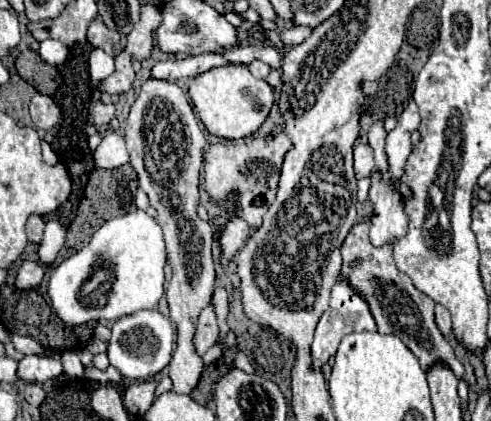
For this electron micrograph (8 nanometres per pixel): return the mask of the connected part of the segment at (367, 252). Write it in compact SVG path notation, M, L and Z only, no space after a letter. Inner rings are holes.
M369 223L353 225L353 229L349 231L349 235L341 247L341 253L343 253L343 269L341 271L349 279L349 283L367 299L371 313L377 321L379 333L397 335L399 339L403 339L403 343L419 359L423 371L429 371L435 363L443 363L457 377L463 377L461 361L455 357L451 343L441 335L439 327L435 325L435 317L433 317L435 301L431 297L423 295L421 291L417 291L415 285L411 283L411 279L395 267L391 245L373 247L367 235L369 235ZM355 259L361 259L363 263L357 267L349 267L349 263Z

